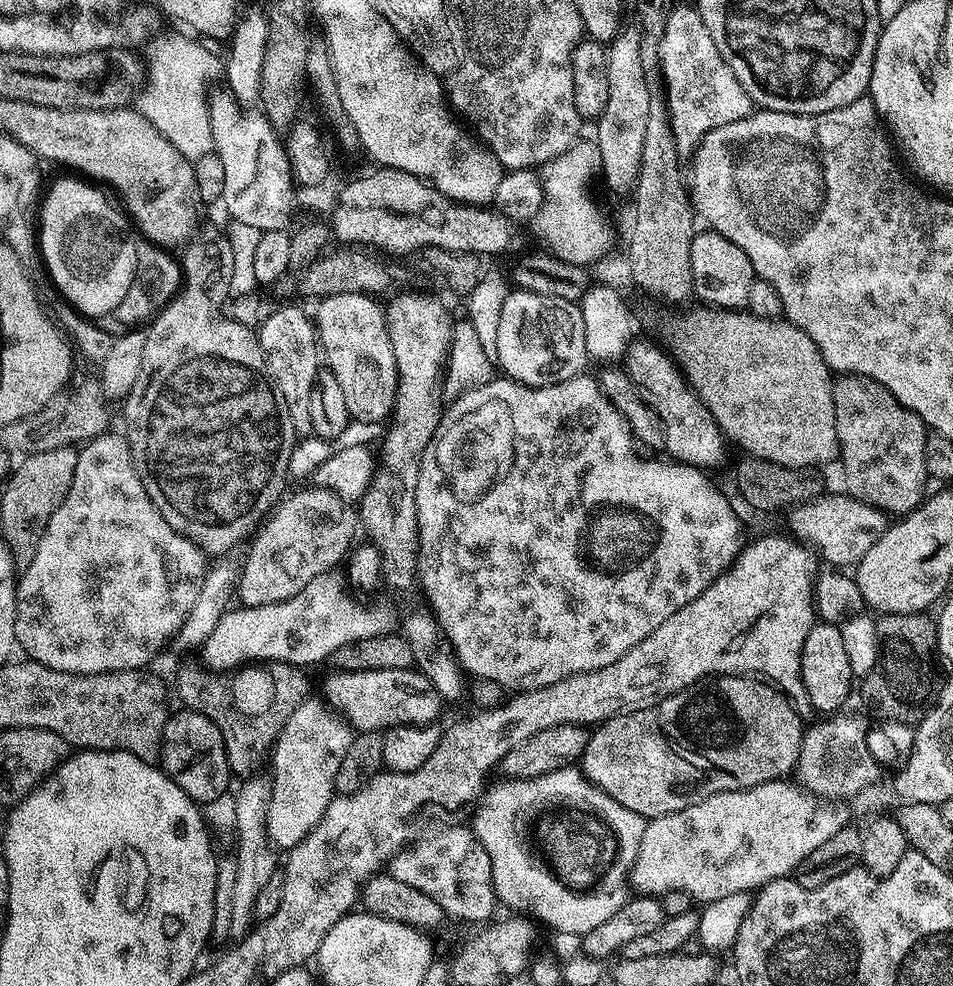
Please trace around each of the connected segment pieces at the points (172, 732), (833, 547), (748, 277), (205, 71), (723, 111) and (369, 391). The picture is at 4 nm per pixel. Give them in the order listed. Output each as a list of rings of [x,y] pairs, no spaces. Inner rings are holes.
[[[191,710],[179,711],[173,711],[164,724],[160,735],[159,763],[170,766],[177,782],[188,789],[193,797],[215,797],[232,771],[230,758],[226,758],[226,741],[222,738],[218,726],[214,726],[214,722],[206,718],[206,714]]]
[[[846,492],[820,493],[789,509],[789,533],[799,542],[814,549],[827,561],[827,565],[836,568],[848,568],[859,563],[870,546],[888,527],[885,513],[870,507],[868,503],[854,499]]]
[[[711,230],[697,231],[690,246],[690,270],[695,299],[716,310],[740,310],[750,298],[750,286],[757,279],[750,258],[722,234]]]
[[[191,35],[159,36],[147,45],[146,83],[134,101],[135,107],[150,122],[150,126],[154,126],[154,130],[158,130],[158,134],[162,134],[162,138],[178,150],[178,154],[193,162],[203,156],[211,156],[216,143],[212,137],[208,87],[216,79],[221,79],[224,60],[216,57],[207,48],[207,43]]]
[[[680,4],[676,9],[673,7],[664,17],[664,29],[658,47],[659,68],[664,75],[663,95],[666,97],[672,139],[676,141],[676,150],[680,154],[699,149],[701,140],[710,130],[726,126],[726,122],[738,122],[738,118],[746,118],[754,111],[752,99],[748,97],[746,90],[742,90],[742,82],[734,78],[734,70],[726,66],[722,54],[718,54],[718,46],[714,46],[714,38],[710,38],[706,22],[702,22],[699,11],[693,5],[691,8],[688,4]]]
[[[326,296],[314,311],[316,338],[323,363],[338,378],[353,421],[380,420],[389,415],[396,399],[396,359],[388,333],[388,317],[371,296]]]

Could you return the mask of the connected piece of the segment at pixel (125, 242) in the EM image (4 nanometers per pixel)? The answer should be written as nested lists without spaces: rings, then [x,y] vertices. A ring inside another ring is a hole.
[[[68,174],[65,180],[56,180],[49,188],[47,185],[42,196],[42,203],[38,208],[39,255],[42,260],[44,256],[44,264],[48,267],[57,290],[64,295],[61,297],[76,311],[89,318],[111,317],[119,309],[126,290],[130,288],[134,279],[135,270],[137,237],[132,236],[133,229],[130,227],[129,217],[119,207],[116,209],[99,190],[101,191],[95,183]]]

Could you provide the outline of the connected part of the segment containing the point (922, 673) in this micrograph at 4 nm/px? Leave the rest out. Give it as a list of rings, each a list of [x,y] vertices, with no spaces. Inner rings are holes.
[[[890,612],[876,620],[876,629],[880,653],[874,670],[863,677],[864,700],[878,715],[885,716],[885,721],[897,719],[917,723],[933,695],[932,656],[934,660],[936,652],[936,626],[933,617],[918,612]]]

